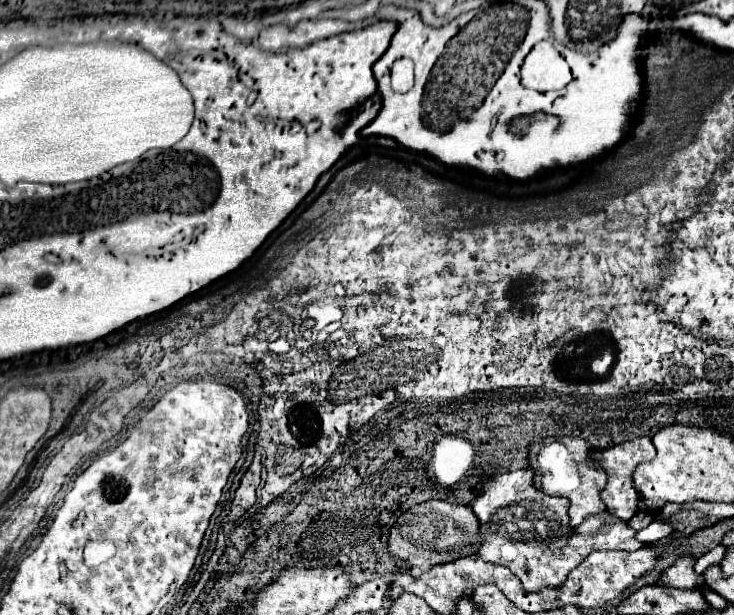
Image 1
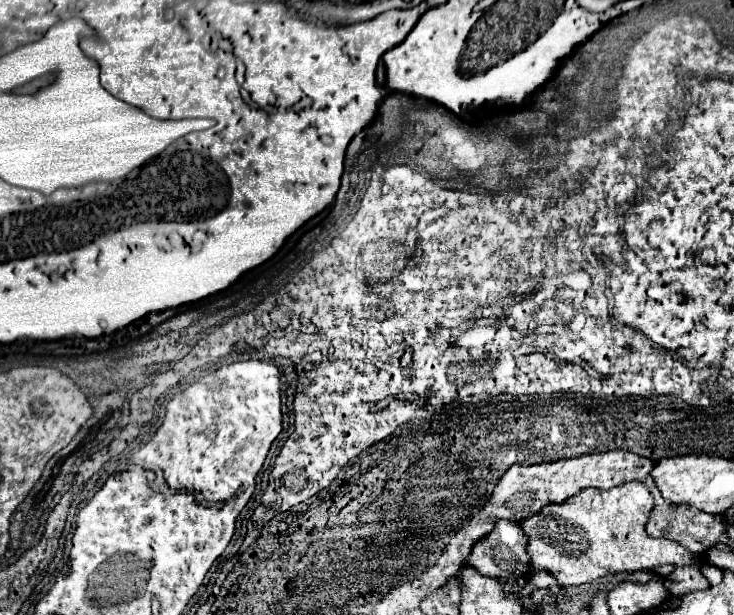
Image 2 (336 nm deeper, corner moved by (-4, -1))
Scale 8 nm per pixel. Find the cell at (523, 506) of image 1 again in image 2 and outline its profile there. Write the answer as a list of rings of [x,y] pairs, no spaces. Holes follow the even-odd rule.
[[[627,482],[609,490],[585,488],[579,496],[567,500],[567,504],[551,504],[539,516],[521,522],[531,544],[533,570],[545,570],[553,574],[559,586],[581,586],[595,578],[617,574],[649,570],[661,578],[667,578],[675,566],[703,566],[705,558],[693,554],[687,548],[663,538],[653,538],[647,534],[645,524],[655,502],[645,484]]]

